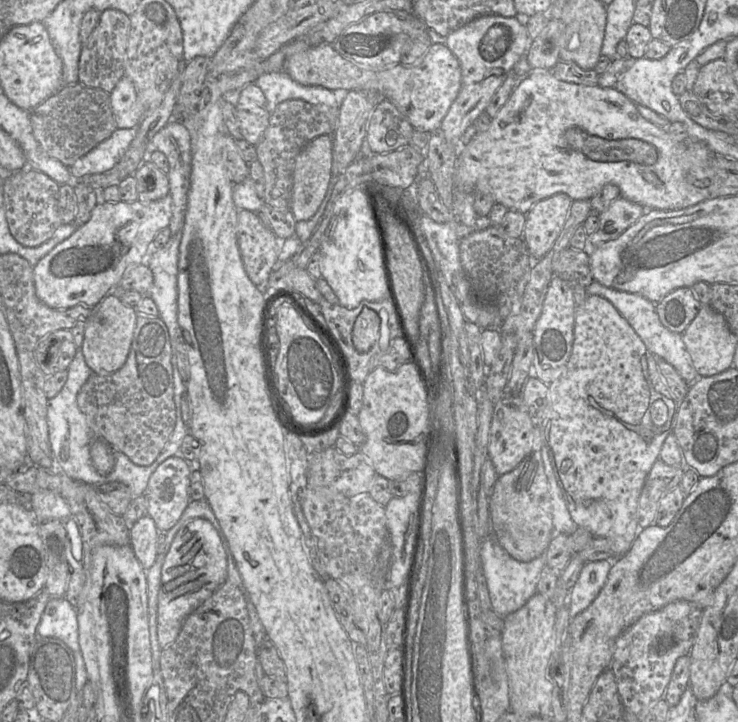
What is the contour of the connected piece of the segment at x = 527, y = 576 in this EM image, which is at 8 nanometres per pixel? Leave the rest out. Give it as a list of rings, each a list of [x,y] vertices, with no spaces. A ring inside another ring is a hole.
[[[492,535],[483,540],[481,560],[492,607],[500,617],[506,617],[519,610],[537,593],[538,580],[546,563],[545,554],[530,562],[514,559]]]

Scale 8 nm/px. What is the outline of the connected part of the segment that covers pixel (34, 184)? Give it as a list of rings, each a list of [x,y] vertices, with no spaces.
[[[23,168],[4,180],[6,218],[14,239],[25,247],[36,247],[49,240],[62,224],[58,212],[60,186],[48,175]]]

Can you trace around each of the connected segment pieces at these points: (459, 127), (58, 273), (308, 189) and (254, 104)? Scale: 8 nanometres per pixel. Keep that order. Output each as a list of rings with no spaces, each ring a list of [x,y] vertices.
[[[498,14],[479,16],[447,35],[446,46],[458,59],[462,73],[459,94],[440,127],[450,142],[460,146],[460,140],[467,128],[486,110],[507,75],[527,53],[531,40],[526,26],[516,17]]]
[[[169,193],[165,197],[159,200],[148,203],[141,203],[138,200],[135,202],[118,201],[118,202],[104,202],[97,204],[92,210],[90,219],[85,224],[78,227],[70,237],[65,239],[63,242],[59,243],[53,250],[51,250],[33,267],[36,296],[39,298],[40,301],[42,301],[47,306],[57,310],[66,310],[77,305],[82,305],[87,307],[97,307],[98,304],[117,287],[126,269],[128,269],[131,266],[145,262],[148,254],[150,253],[149,251],[150,243],[153,241],[153,239],[155,238],[156,234],[159,231],[169,226],[171,214],[172,214],[172,199]]]
[[[320,135],[308,142],[296,157],[290,211],[297,222],[311,219],[325,197],[332,175],[332,150],[333,136]]]
[[[255,83],[246,85],[235,95],[235,107],[243,139],[256,146],[271,116],[263,91]]]

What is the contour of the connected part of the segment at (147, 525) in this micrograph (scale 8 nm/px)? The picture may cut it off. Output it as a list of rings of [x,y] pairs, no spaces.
[[[147,514],[130,525],[130,545],[145,570],[158,556],[158,532],[154,520]]]

